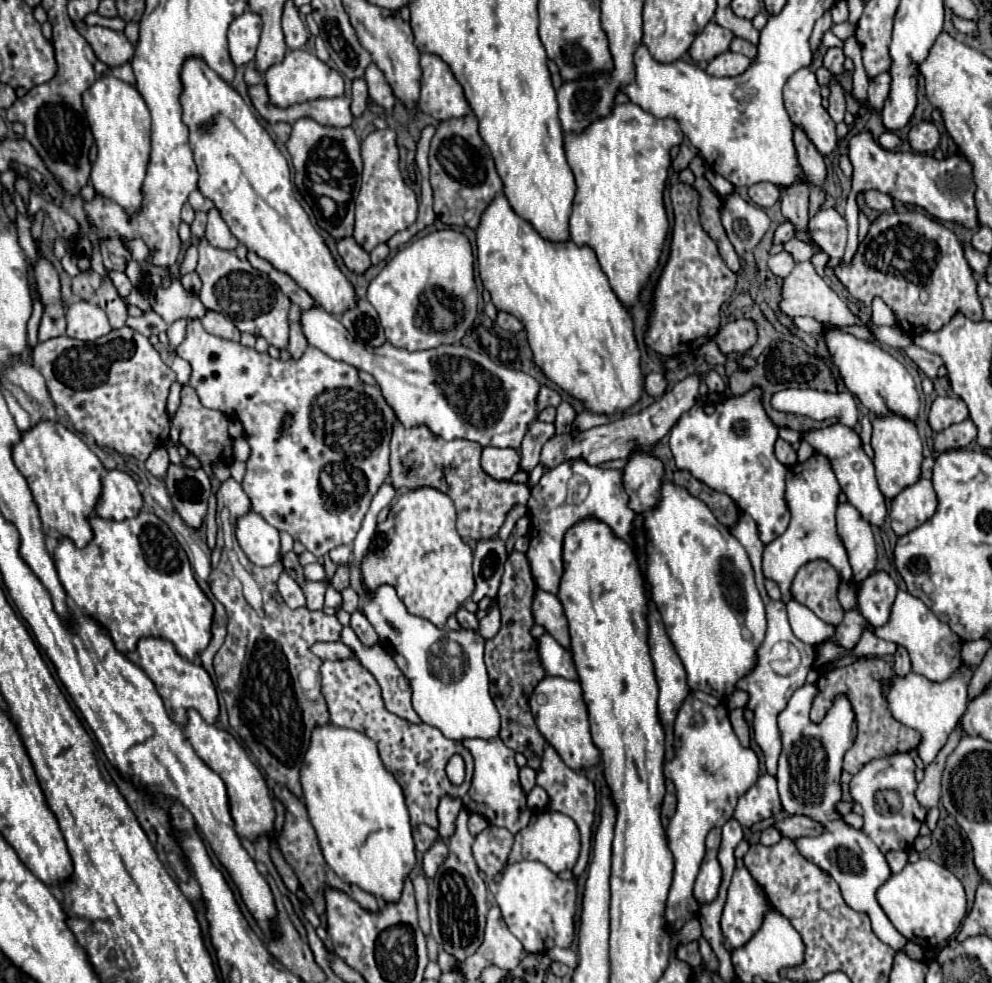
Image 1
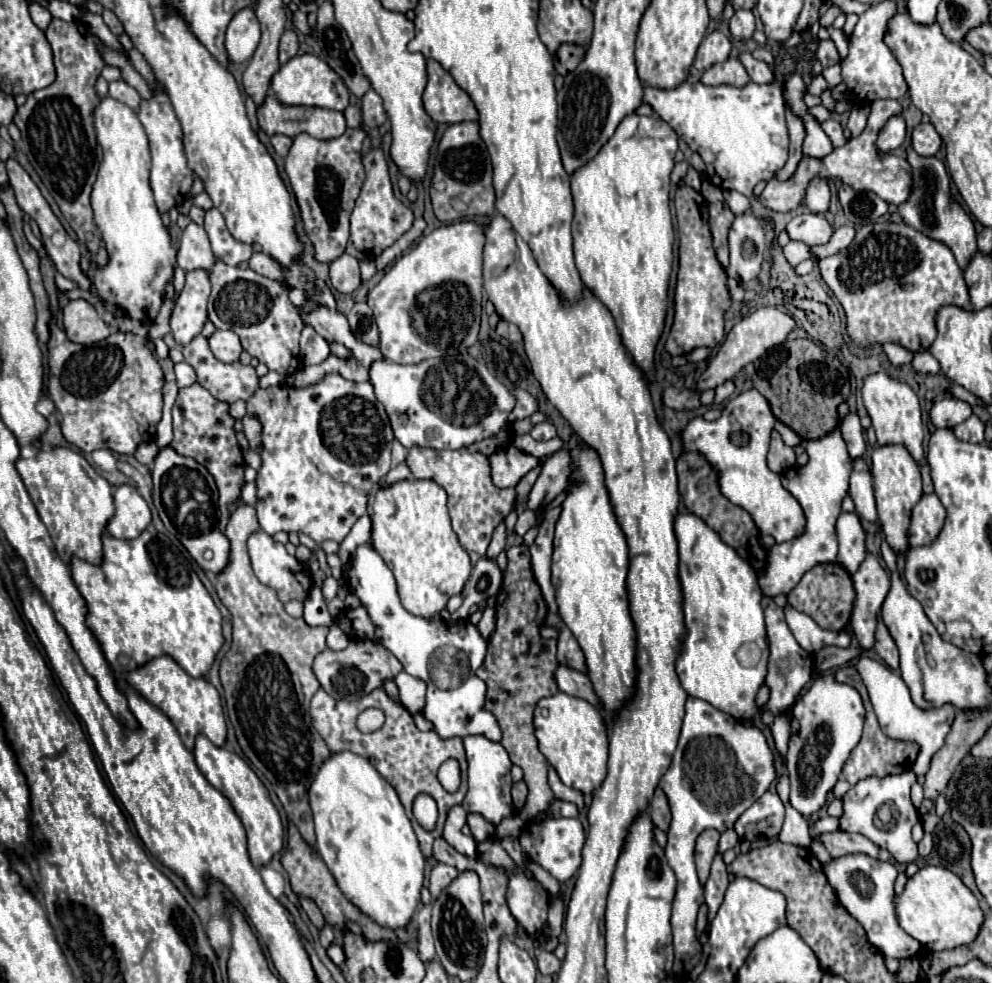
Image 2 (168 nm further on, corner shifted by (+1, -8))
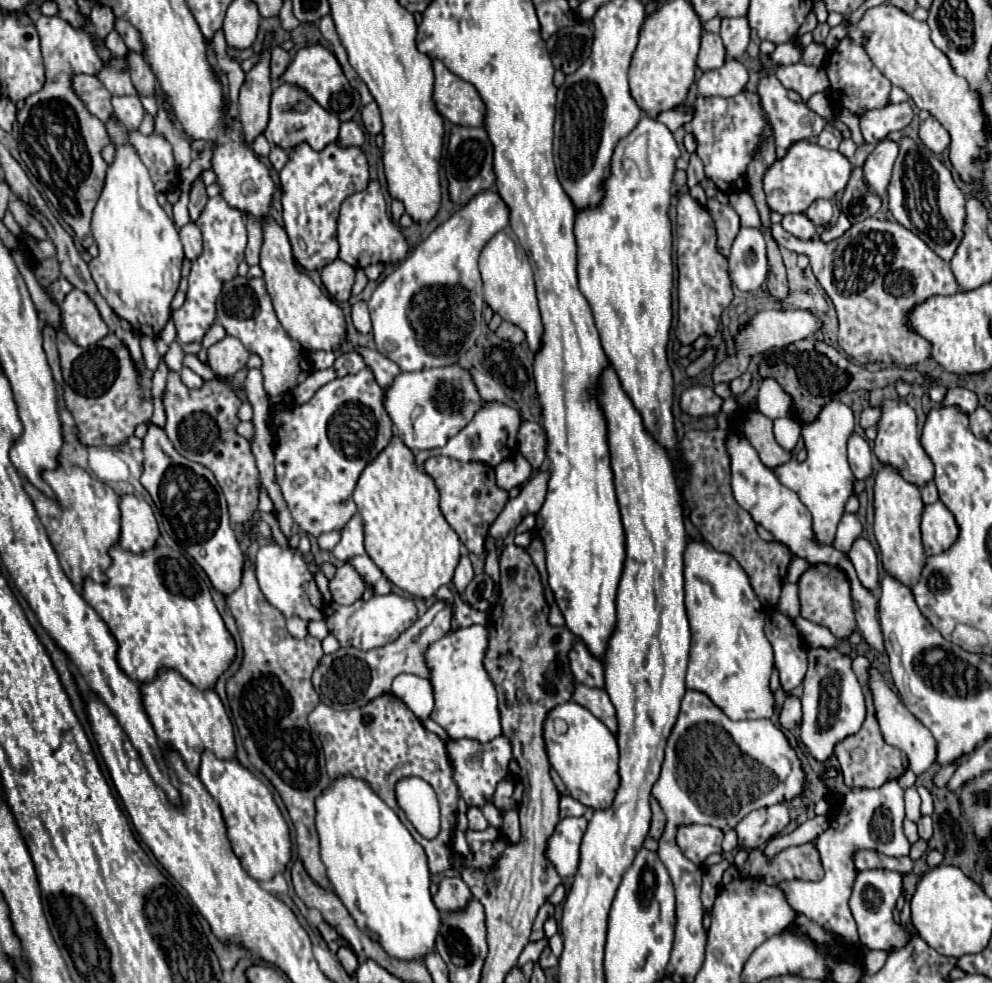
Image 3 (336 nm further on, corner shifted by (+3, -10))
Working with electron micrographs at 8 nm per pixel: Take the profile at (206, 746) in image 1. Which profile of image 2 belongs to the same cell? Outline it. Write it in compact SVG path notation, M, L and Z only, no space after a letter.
M204 735L196 737L194 757L196 757L196 765L202 771L202 775L210 781L212 787L216 787L232 803L236 815L240 817L246 829L246 835L248 835L248 853L250 853L254 867L260 869L268 865L272 855L276 855L284 847L284 827L282 827L280 813L274 807L264 783L258 779L258 775L250 769L250 765L242 757L238 757L236 753L230 753L224 747L212 745L208 737Z

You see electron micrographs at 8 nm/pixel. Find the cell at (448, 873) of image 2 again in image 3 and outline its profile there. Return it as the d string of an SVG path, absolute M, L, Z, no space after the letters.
M444 877L438 883L436 897L432 899L440 911L460 911L472 899L472 893L460 877Z

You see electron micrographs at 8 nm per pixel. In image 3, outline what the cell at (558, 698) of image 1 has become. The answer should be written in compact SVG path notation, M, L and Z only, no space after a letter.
M574 701L556 705L544 721L544 743L550 765L574 799L592 809L610 807L620 781L618 745L614 733L600 719Z

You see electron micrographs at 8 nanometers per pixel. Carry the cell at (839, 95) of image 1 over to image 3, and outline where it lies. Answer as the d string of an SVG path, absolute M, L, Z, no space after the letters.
M824 129L824 131L818 135L818 145L820 145L820 147L826 147L826 149L838 149L840 139L834 135L834 131Z

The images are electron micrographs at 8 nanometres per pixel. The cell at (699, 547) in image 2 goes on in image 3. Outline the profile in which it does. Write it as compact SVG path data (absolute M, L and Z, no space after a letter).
M690 537L684 551L684 589L686 589L686 611L692 631L686 689L708 695L710 701L734 721L768 719L774 713L774 697L768 687L770 673L774 669L774 653L770 641L764 635L762 603L756 597L748 575L732 555L720 553L714 547L710 547L710 543Z

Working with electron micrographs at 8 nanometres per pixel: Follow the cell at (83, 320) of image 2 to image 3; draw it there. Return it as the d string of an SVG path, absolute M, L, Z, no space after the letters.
M72 289L62 303L62 323L66 335L80 347L88 347L108 335L108 327L96 305L78 289Z

